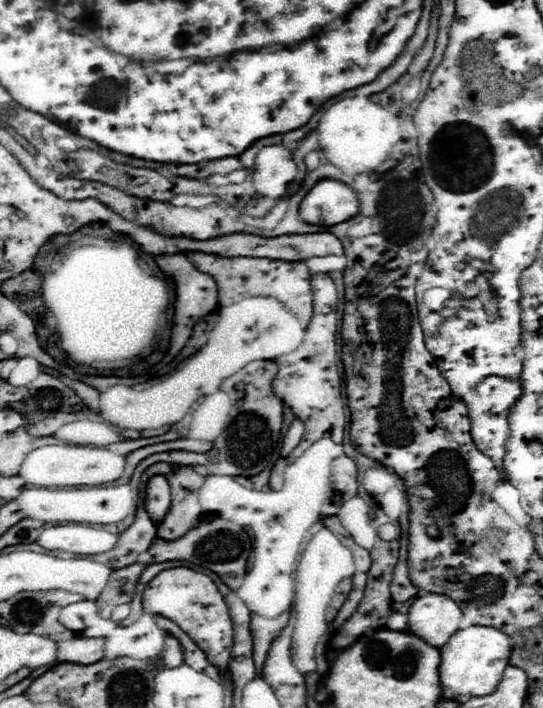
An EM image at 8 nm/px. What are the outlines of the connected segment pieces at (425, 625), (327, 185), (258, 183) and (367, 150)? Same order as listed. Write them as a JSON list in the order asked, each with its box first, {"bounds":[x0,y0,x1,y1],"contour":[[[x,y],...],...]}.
[{"bounds":[408,594,462,648],"contour":[[[420,594],[408,612],[408,630],[416,632],[428,644],[442,648],[458,632],[462,610],[442,594]]]},{"bounds":[300,178,358,226],"contour":[[[324,178],[300,202],[302,220],[318,226],[334,226],[358,212],[358,198],[344,182]]]},{"bounds":[252,144,298,198],"contour":[[[284,144],[264,146],[252,166],[252,182],[256,194],[266,198],[282,198],[288,192],[288,186],[294,182],[298,164],[294,154]]]},{"bounds":[316,96,398,174],"contour":[[[368,96],[340,98],[324,110],[316,132],[322,152],[344,174],[374,172],[386,160],[386,148],[398,142],[398,116]]]}]

